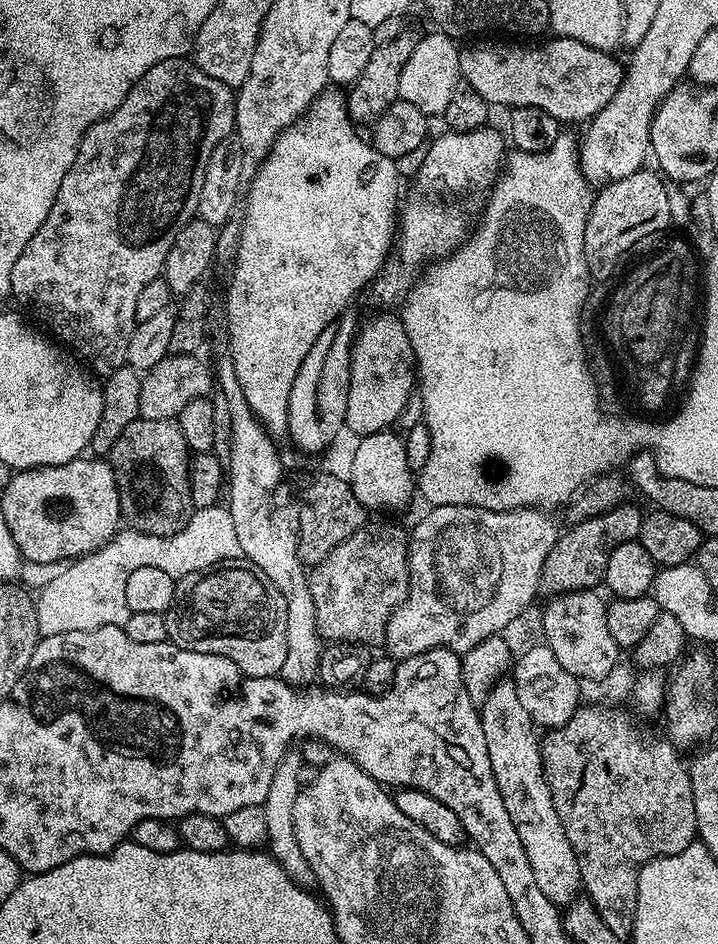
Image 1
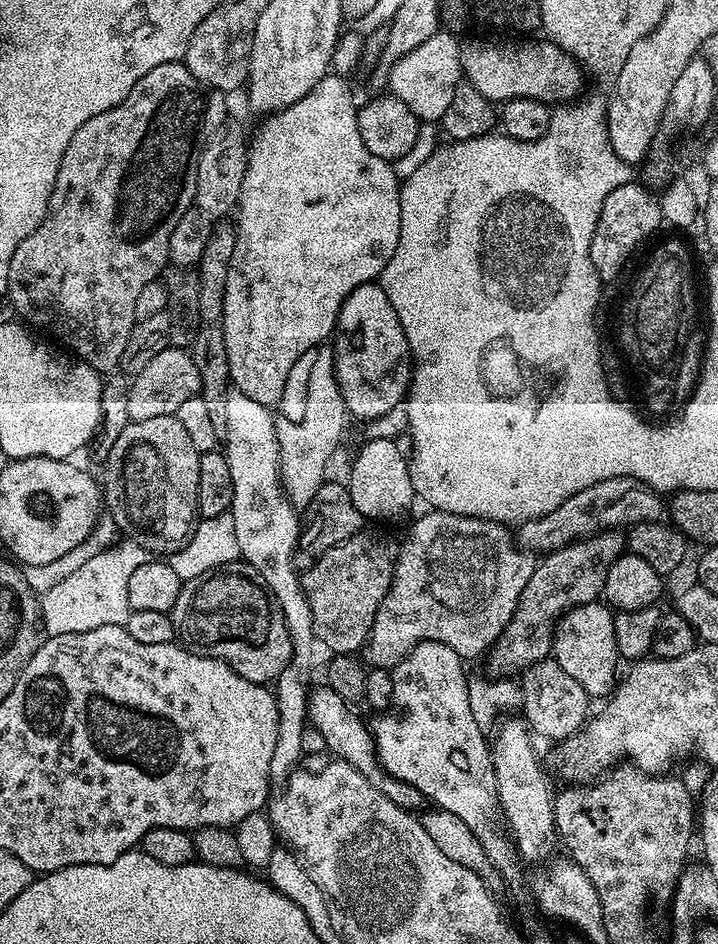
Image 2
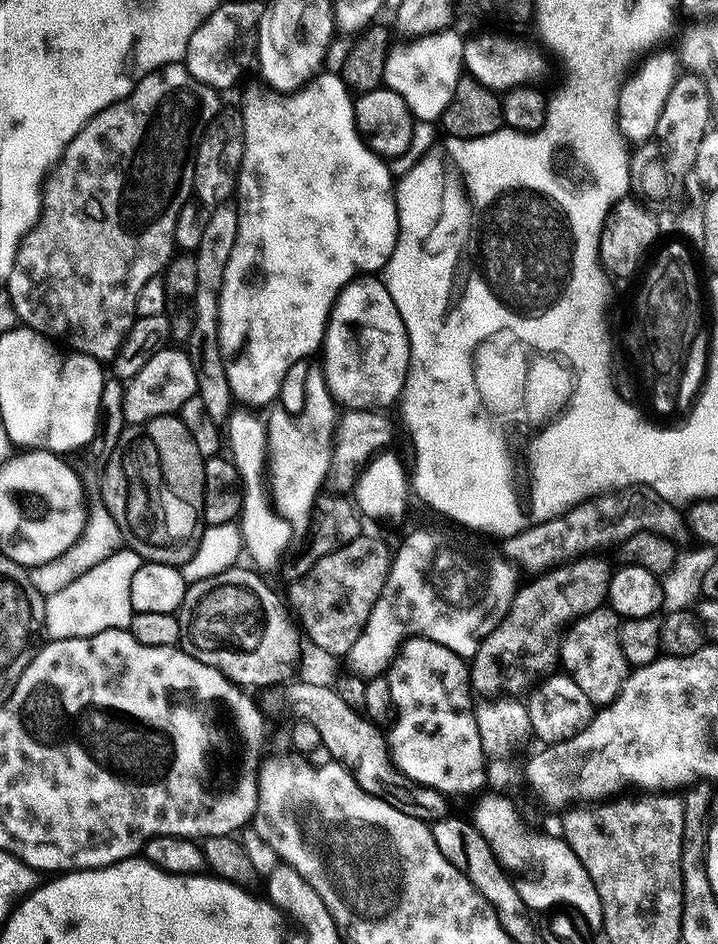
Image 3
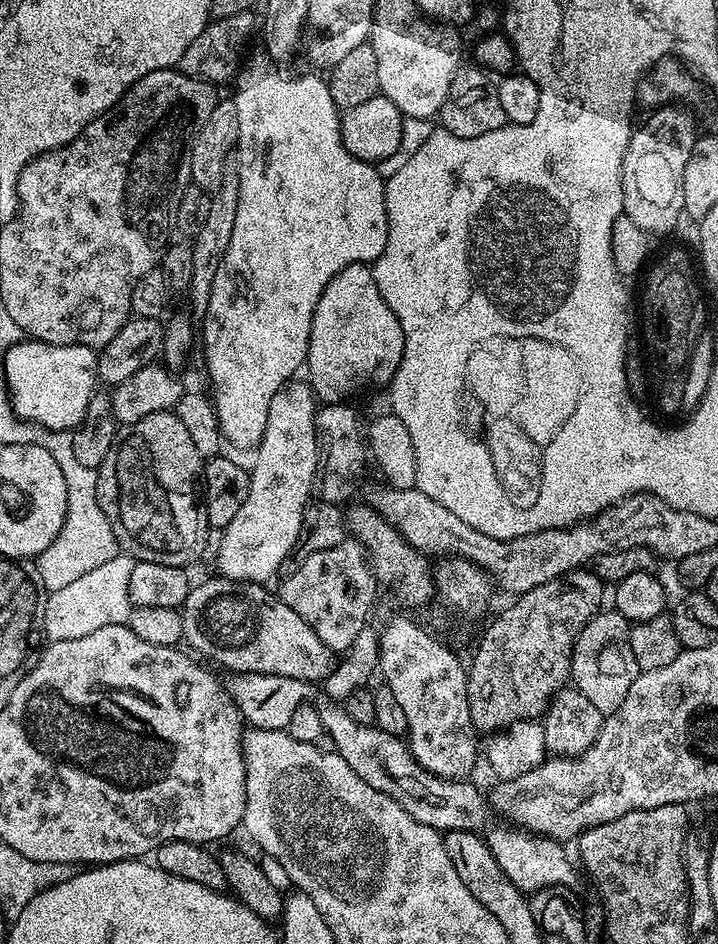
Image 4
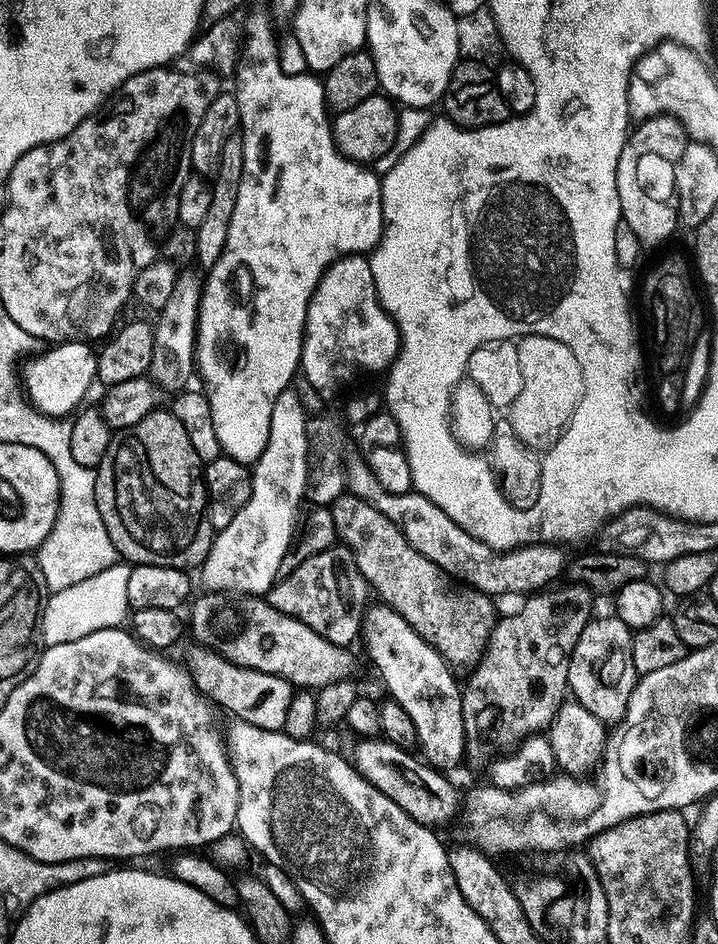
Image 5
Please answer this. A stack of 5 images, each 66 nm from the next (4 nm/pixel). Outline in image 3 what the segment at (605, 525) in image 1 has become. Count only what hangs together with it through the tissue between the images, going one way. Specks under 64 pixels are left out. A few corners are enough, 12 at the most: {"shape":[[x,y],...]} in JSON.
{"shape":[[581,556],[521,583],[471,657],[477,697],[557,671],[579,616],[605,607],[614,568]]}

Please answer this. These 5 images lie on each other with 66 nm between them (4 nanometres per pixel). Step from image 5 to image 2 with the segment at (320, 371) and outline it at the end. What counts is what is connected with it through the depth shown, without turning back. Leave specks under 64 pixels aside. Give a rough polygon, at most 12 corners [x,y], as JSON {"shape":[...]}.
{"shape":[[379,283],[336,319],[347,415],[369,422],[408,395],[412,352]]}

